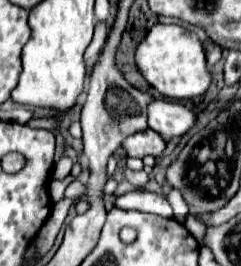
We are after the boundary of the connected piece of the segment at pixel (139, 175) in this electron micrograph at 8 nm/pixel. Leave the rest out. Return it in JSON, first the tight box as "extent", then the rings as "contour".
{"extent":[124,168,148,188],"contour":[[[124,168],[124,178],[126,178],[130,184],[134,184],[136,188],[144,188],[146,182],[148,182],[148,174],[146,174],[144,170],[134,172],[134,170],[130,170],[130,168]]]}

